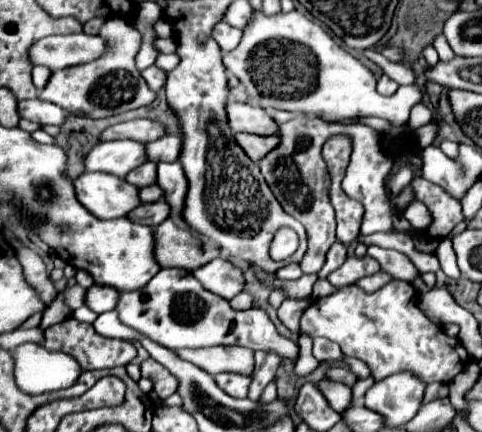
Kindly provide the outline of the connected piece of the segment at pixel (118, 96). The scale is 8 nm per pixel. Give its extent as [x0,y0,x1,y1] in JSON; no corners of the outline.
[40,18,156,118]

